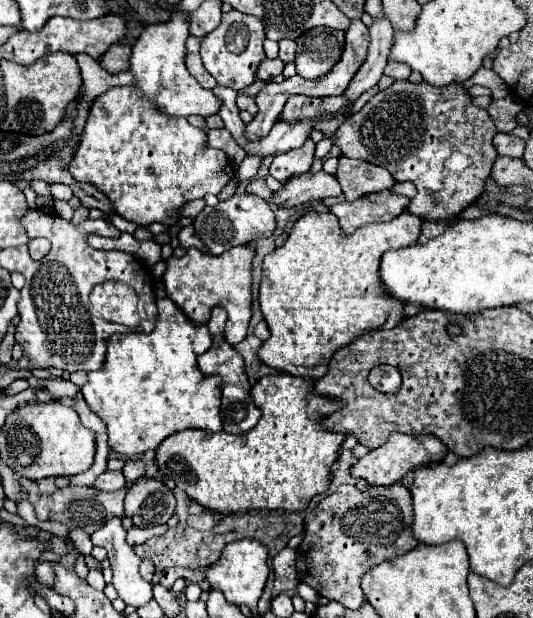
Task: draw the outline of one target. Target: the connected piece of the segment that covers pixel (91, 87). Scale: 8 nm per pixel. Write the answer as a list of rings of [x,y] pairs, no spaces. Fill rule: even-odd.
[[[76,54],[76,60],[82,70],[82,78],[84,78],[84,96],[82,96],[82,104],[78,108],[78,120],[76,120],[76,128],[74,128],[74,136],[76,136],[76,140],[80,140],[80,134],[84,130],[84,120],[88,118],[88,108],[90,108],[92,100],[112,86],[130,86],[132,76],[130,76],[130,72],[120,72],[120,74],[110,76],[108,72],[104,72],[98,66],[98,60],[94,60],[88,54]]]

